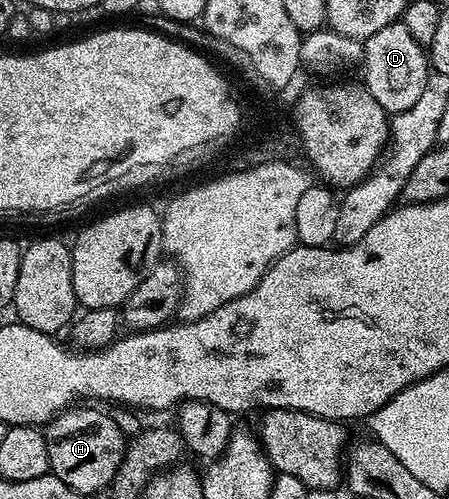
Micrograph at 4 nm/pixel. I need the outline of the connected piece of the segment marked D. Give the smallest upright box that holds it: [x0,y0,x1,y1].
[362,20,430,115]

